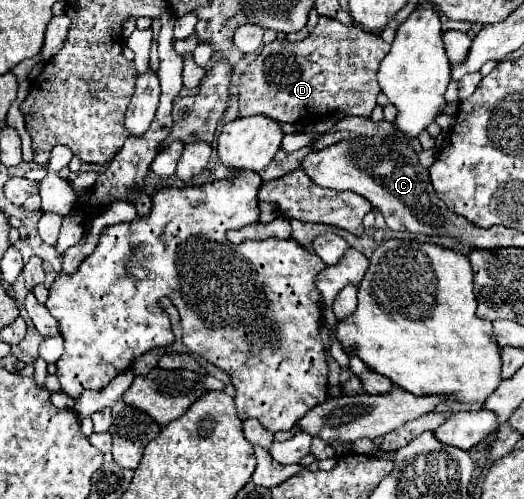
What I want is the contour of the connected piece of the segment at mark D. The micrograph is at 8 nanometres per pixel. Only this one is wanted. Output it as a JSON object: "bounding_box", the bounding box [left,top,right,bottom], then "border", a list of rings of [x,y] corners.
{"bounding_box":[238,17,390,123],"border":[[[320,17],[316,29],[298,43],[290,41],[272,41],[270,45],[262,47],[260,57],[248,65],[242,81],[240,81],[240,95],[238,107],[240,115],[268,115],[282,123],[296,123],[300,119],[314,121],[318,117],[332,115],[342,111],[346,115],[360,115],[370,117],[376,107],[376,97],[380,93],[380,85],[376,79],[380,61],[390,51],[390,45],[382,41],[378,35],[364,31],[360,25],[342,25],[338,21],[330,21]]]}

